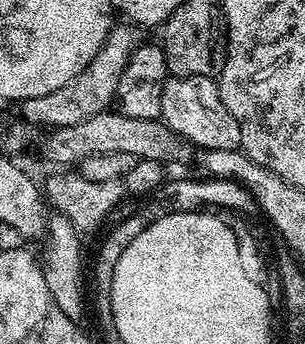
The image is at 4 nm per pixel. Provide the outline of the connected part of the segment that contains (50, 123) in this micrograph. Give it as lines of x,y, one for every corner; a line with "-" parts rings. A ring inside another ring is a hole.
113,24
106,43
100,48
98,55
77,77
70,79
66,87
58,87
58,91
50,91
50,95
38,95
34,99
19,102
18,109
29,126
30,124
45,125
45,130
48,131
74,127
74,123
82,123
82,119
90,119
94,115
105,112
115,102
122,71
126,71
126,63
130,55
142,41
141,30
135,24
123,24

